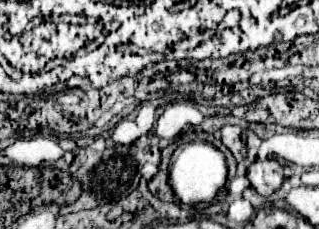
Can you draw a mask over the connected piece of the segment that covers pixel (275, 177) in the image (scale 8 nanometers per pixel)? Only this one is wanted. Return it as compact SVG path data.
M264 159L264 161L254 161L250 167L248 167L248 179L250 179L250 185L260 193L260 195L270 195L274 193L282 181L284 181L284 171L282 171L282 165L274 159Z

